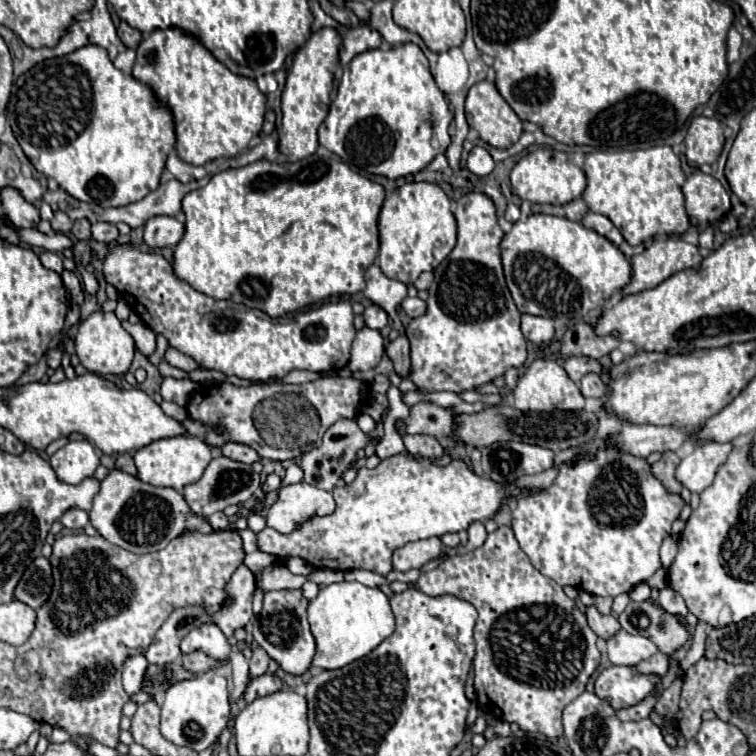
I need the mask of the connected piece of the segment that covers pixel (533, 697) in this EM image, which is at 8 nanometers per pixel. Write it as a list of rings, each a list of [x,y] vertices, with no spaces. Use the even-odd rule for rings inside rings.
[[[498,527],[488,535],[482,547],[466,555],[450,557],[434,571],[422,573],[414,587],[426,595],[450,593],[476,607],[478,621],[474,631],[474,689],[480,709],[496,719],[516,723],[522,731],[560,737],[564,707],[584,691],[590,675],[600,665],[600,651],[596,647],[598,637],[590,631],[586,615],[564,593],[564,589],[532,567],[530,559],[518,545],[514,531],[510,527]]]

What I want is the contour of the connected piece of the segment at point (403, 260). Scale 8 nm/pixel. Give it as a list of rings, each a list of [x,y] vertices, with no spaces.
[[[406,183],[394,189],[380,209],[378,233],[378,265],[382,273],[406,285],[414,283],[420,273],[434,271],[454,249],[456,219],[450,211],[448,195],[434,183]]]

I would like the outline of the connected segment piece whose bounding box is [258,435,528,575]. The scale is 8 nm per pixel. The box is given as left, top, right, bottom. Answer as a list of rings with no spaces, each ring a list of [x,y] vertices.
[[[402,435],[402,439],[406,447],[404,453],[382,459],[376,469],[362,467],[354,483],[334,489],[334,515],[314,517],[288,535],[266,527],[258,533],[260,549],[274,553],[278,561],[298,555],[316,569],[366,569],[388,575],[392,571],[390,559],[394,549],[408,541],[466,531],[472,521],[484,523],[494,519],[502,501],[528,491],[528,487],[498,483],[478,475],[462,459],[436,465],[434,459],[442,457],[444,449],[436,439],[430,439],[430,435]]]

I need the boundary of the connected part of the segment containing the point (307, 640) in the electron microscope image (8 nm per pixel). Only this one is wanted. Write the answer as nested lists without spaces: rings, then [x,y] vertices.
[[[284,589],[284,591],[268,591],[264,595],[262,617],[258,615],[258,623],[254,625],[254,639],[258,645],[286,671],[292,675],[302,675],[310,669],[312,655],[316,651],[314,637],[310,633],[310,625],[306,619],[308,599],[302,589]]]

